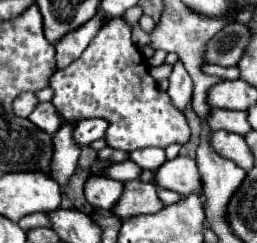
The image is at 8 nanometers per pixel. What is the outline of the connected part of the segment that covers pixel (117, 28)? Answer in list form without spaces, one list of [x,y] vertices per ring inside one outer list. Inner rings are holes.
[[[114,17],[104,25],[74,63],[58,69],[50,79],[50,87],[54,89],[52,103],[66,123],[92,117],[104,117],[110,121],[106,141],[114,149],[164,149],[172,143],[186,145],[190,139],[186,115],[172,105],[166,91],[160,91],[156,81],[148,75],[148,65],[132,43],[130,27],[120,17]]]

